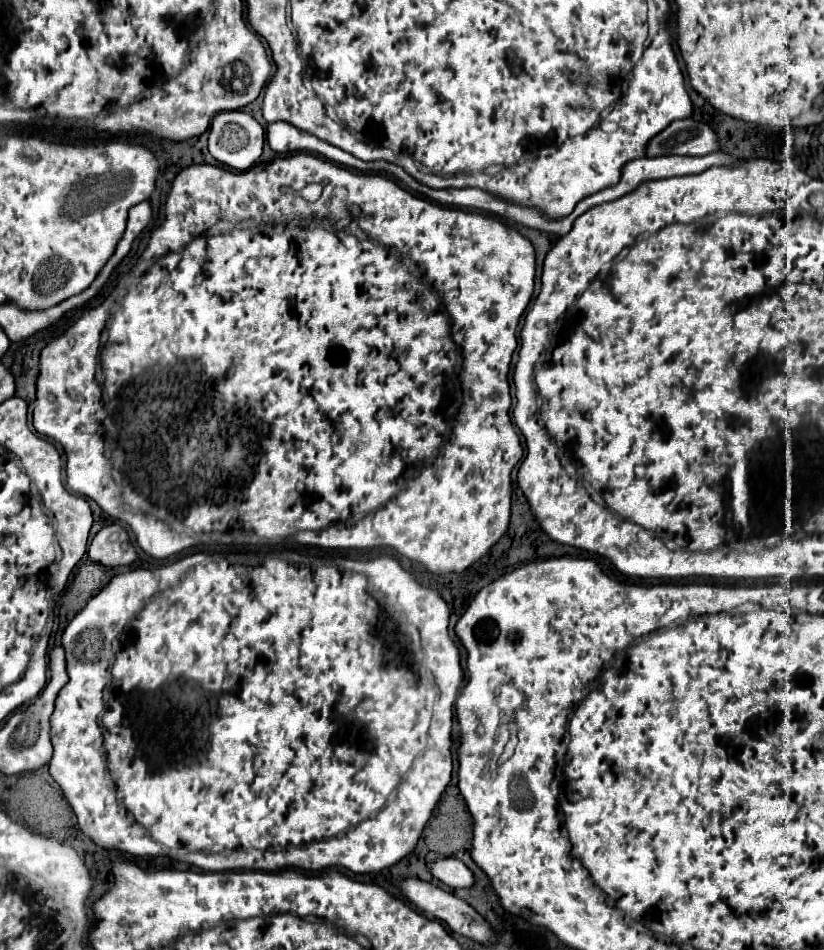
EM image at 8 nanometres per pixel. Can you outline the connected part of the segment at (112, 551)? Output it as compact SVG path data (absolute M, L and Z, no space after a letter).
M120 524L104 526L88 546L88 556L104 566L128 566L136 560L136 550L128 532Z

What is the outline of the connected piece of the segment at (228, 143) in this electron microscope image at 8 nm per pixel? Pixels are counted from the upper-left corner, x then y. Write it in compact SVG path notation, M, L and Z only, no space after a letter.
M234 110L234 112L218 112L214 116L208 138L208 150L214 160L242 172L256 164L256 160L262 154L262 146L264 146L264 128L250 114L242 110Z

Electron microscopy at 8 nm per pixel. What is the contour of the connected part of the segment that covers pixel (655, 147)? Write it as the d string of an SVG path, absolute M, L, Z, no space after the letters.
M692 118L672 122L666 130L654 136L648 144L646 156L704 156L720 148L718 134L704 122Z

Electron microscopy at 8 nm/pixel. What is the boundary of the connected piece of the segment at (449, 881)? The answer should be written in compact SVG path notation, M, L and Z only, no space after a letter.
M456 858L436 860L430 866L430 872L450 888L470 888L470 886L474 886L472 870Z

